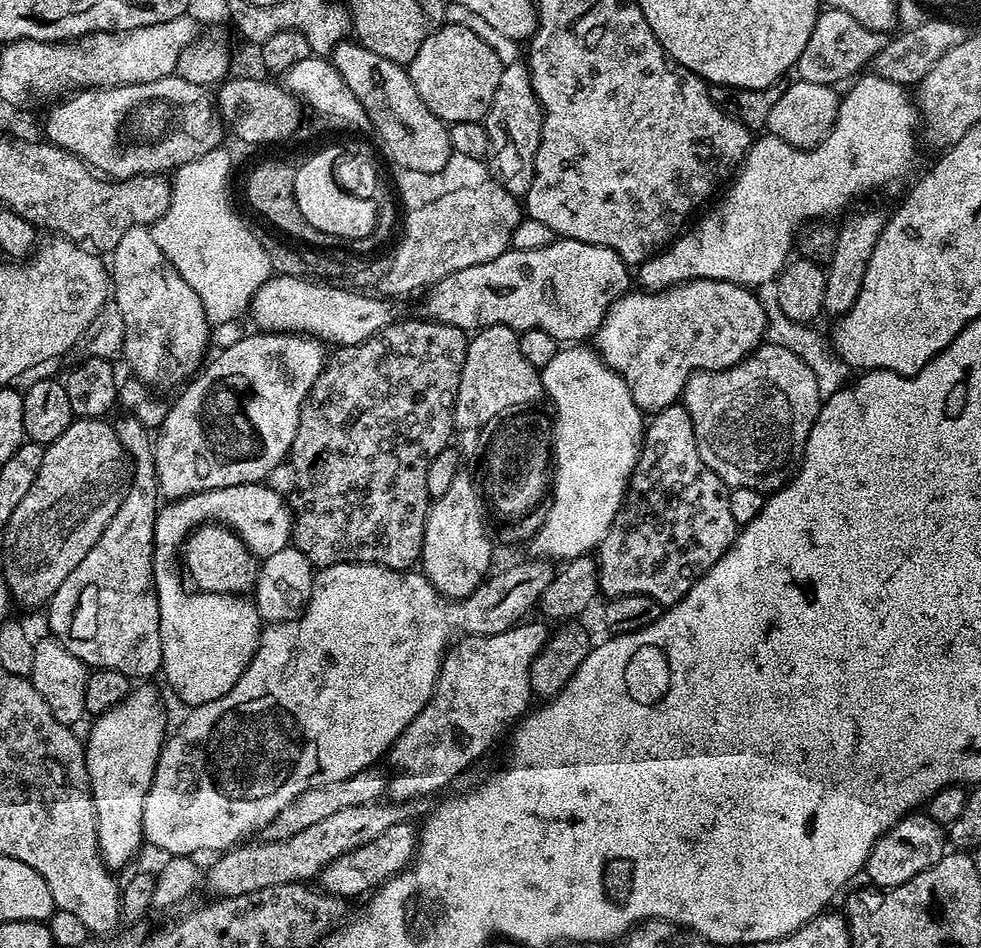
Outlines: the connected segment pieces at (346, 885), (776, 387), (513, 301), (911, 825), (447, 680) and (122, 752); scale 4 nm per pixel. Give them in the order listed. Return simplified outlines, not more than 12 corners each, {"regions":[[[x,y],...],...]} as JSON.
{"regions":[[[411,823],[334,858],[319,891],[367,897],[411,865]],[[764,342],[693,372],[682,403],[725,486],[795,476],[822,401]],[[556,238],[427,289],[465,330],[595,337],[629,291],[614,250]],[[917,810],[874,842],[866,876],[880,890],[930,870],[945,825]],[[547,623],[457,639],[386,753],[431,797],[529,711]],[[140,682],[83,741],[100,857],[145,843],[144,799],[169,735]]]}

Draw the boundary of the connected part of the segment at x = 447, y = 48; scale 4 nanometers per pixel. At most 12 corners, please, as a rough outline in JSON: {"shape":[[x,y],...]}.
{"shape":[[445,22],[406,65],[418,98],[451,126],[480,122],[501,53]]}

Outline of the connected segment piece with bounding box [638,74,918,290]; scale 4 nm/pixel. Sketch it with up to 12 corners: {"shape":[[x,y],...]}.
{"shape":[[861,75],[816,147],[771,134],[641,285],[773,283],[809,221],[902,179],[918,109]]}

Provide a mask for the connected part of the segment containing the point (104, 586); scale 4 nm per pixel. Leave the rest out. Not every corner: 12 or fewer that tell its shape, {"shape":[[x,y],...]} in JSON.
{"shape":[[114,427],[132,460],[118,514],[46,605],[89,669],[161,671],[154,436]]}

